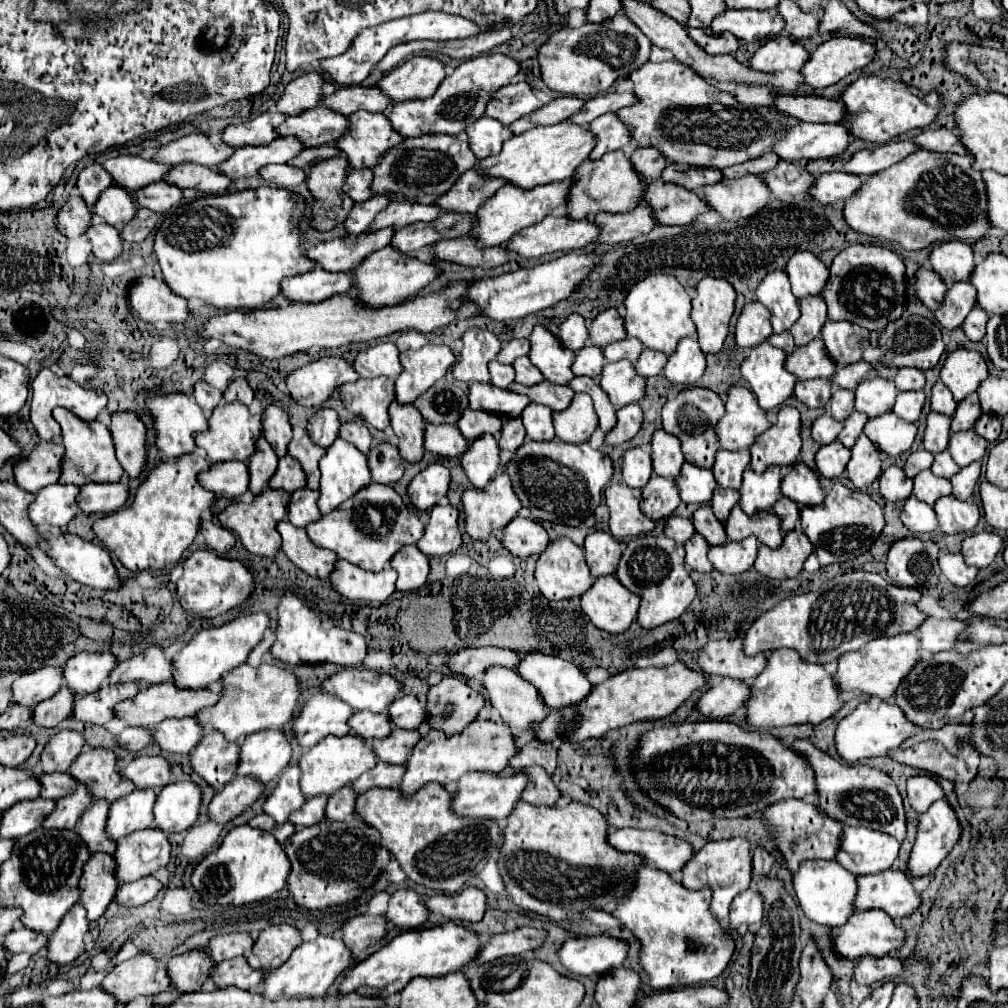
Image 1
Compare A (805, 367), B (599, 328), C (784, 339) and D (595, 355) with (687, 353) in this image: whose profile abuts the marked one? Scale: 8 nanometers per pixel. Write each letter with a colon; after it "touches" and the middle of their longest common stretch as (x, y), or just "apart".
A: apart
B: apart
C: apart
D: apart

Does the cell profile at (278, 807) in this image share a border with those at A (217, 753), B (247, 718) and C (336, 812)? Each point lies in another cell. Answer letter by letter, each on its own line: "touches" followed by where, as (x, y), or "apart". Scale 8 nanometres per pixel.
A: apart
B: apart
C: apart

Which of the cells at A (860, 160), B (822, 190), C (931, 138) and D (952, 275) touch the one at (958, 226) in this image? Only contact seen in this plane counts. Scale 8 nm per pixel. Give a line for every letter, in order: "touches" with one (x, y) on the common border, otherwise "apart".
A: touches (892, 164)
B: touches (858, 186)
C: touches (942, 152)
D: touches (953, 240)

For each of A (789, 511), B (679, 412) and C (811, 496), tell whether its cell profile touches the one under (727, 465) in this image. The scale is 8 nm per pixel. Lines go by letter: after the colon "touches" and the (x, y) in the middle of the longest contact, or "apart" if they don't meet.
A: apart
B: touches (714, 458)
C: apart

